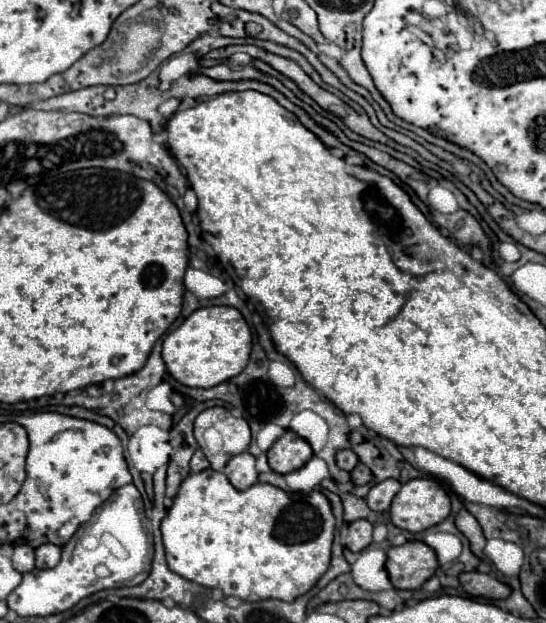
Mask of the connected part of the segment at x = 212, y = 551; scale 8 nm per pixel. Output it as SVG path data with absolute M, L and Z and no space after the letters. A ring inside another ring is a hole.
M206 469L190 473L180 485L174 505L162 521L162 539L168 567L184 579L210 589L220 589L226 597L234 595L242 601L294 601L308 593L326 573L331 560L334 527L336 519L330 501L320 491L288 493L268 483L256 483L246 491L238 491L222 471Z

